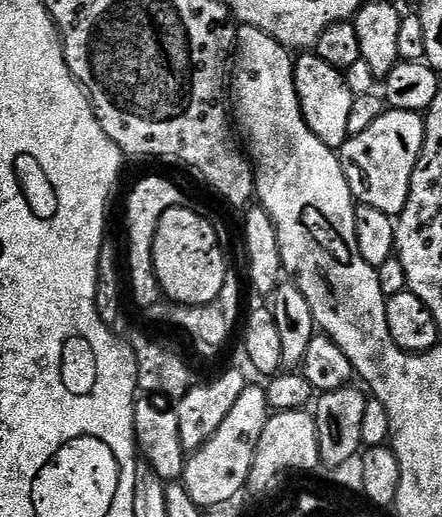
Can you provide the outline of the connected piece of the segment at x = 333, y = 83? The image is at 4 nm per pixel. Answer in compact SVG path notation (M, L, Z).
M302 52L294 58L294 83L302 115L308 128L312 128L316 140L328 144L328 148L332 148L335 152L341 150L350 137L348 116L352 112L355 100L346 83L345 73L332 68L332 64L324 64L324 60L320 60L320 56L316 53Z

